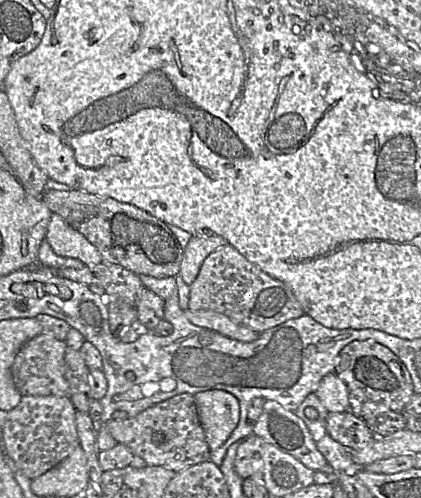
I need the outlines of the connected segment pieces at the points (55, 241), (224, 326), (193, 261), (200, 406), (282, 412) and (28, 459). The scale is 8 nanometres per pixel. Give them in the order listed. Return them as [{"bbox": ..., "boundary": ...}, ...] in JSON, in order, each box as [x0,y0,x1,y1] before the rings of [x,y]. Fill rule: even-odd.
[{"bbox":[45,213,102,265],"boundary":[[[55,213],[51,214],[45,239],[58,256],[76,258],[85,265],[102,262],[97,248]]]},{"bbox":[184,309,259,342],"boundary":[[[187,309],[184,313],[192,324],[218,332],[240,342],[253,342],[259,337],[258,332],[212,310],[193,311]]]},{"bbox":[179,235,228,285],"boundary":[[[219,235],[192,236],[184,248],[180,265],[179,274],[183,281],[187,285],[191,285],[199,274],[207,256],[226,243],[228,242]]]},{"bbox":[194,390,240,451],"boundary":[[[224,390],[194,394],[198,417],[211,451],[224,445],[240,420],[239,400]]]},{"bbox":[253,401,336,474],"boundary":[[[265,401],[261,415],[253,423],[253,434],[263,438],[281,451],[295,457],[313,471],[321,471],[327,474],[336,473],[317,449],[313,437],[305,423],[294,412],[285,409],[276,401]]]},{"bbox":[2,396,79,480],"boundary":[[[23,396],[19,404],[7,412],[2,429],[2,446],[8,458],[30,480],[33,480],[46,471],[52,469],[66,459],[79,445],[75,421],[76,409],[69,397]]]}]

